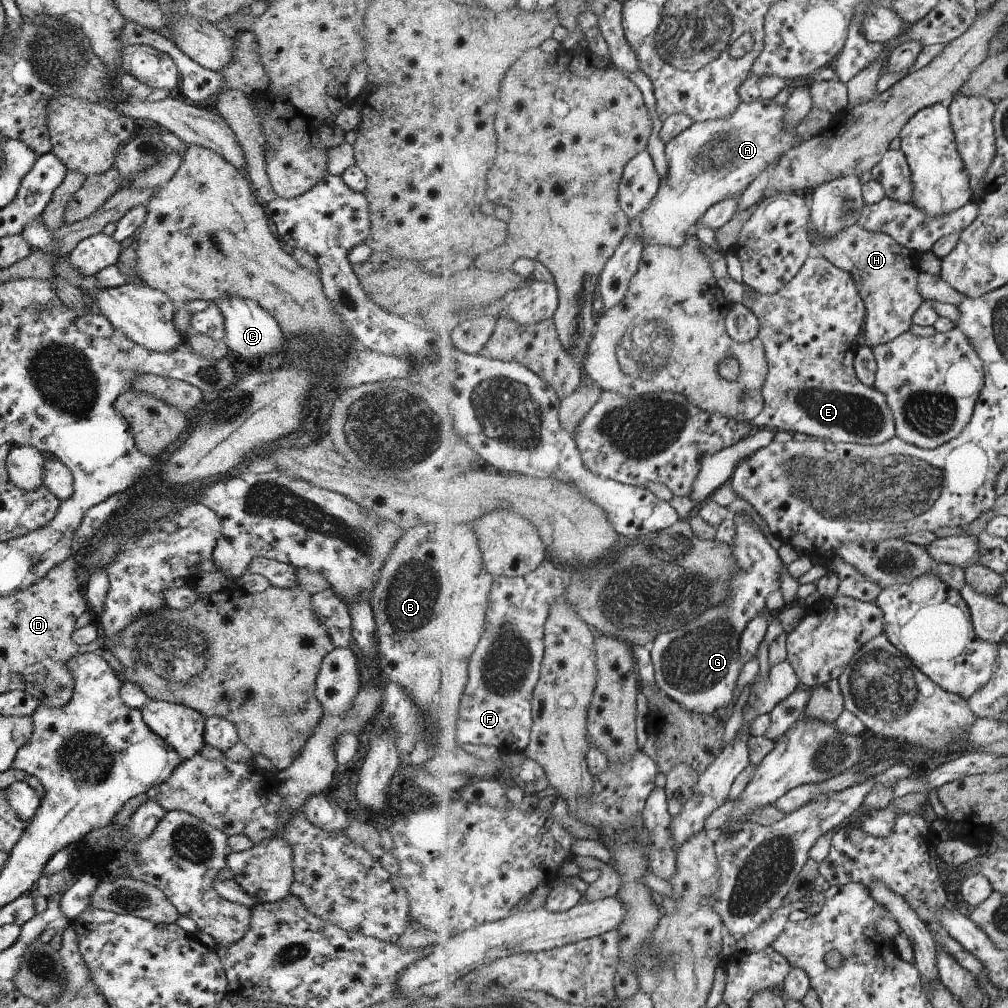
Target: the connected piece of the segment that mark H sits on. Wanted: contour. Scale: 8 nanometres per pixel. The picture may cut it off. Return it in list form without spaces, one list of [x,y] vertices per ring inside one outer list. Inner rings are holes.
[[[856,225],[846,228],[834,239],[827,241],[821,239],[814,229],[810,232],[813,242],[815,242],[815,253],[829,259],[841,270],[847,271],[854,276],[856,287],[860,290],[861,296],[868,303],[869,311],[864,322],[864,337],[866,345],[874,348],[882,344],[887,344],[895,340],[898,336],[905,334],[911,328],[913,315],[921,308],[924,303],[923,295],[920,291],[920,264],[922,252],[903,246],[896,238],[883,231],[870,231],[863,225]],[[893,298],[893,312],[877,312],[887,308],[887,302]]]

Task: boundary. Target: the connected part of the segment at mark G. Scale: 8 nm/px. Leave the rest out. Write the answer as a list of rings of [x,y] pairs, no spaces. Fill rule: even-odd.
[[[745,512],[730,515],[730,517],[734,518],[737,525],[738,533],[733,546],[734,555],[740,564],[740,571],[732,578],[732,593],[727,600],[707,609],[689,624],[680,629],[660,634],[649,648],[652,666],[655,670],[655,680],[660,690],[687,710],[715,716],[725,708],[733,706],[738,680],[743,670],[740,655],[741,635],[757,615],[764,613],[765,602],[767,602],[769,594],[777,592],[781,588],[781,577],[785,570],[785,565],[777,549],[773,548],[767,542],[763,532],[746,518]]]

